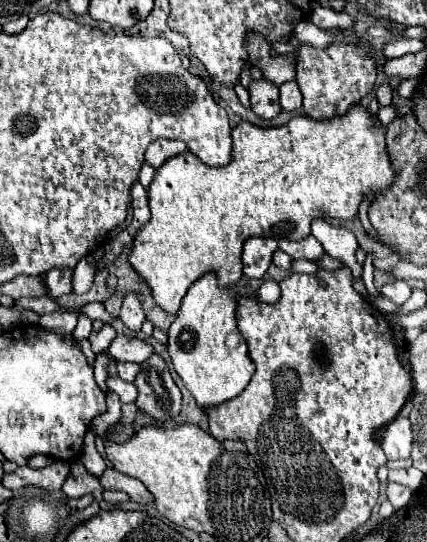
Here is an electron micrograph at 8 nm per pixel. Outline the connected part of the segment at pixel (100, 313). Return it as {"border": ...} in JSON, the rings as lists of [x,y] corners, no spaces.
{"border":[[[98,301],[84,305],[80,311],[84,311],[90,319],[102,319],[104,323],[112,323],[112,321],[116,319],[116,317],[114,317],[114,315],[110,315],[110,313],[106,311],[106,307],[104,307],[102,303],[98,303]]]}

